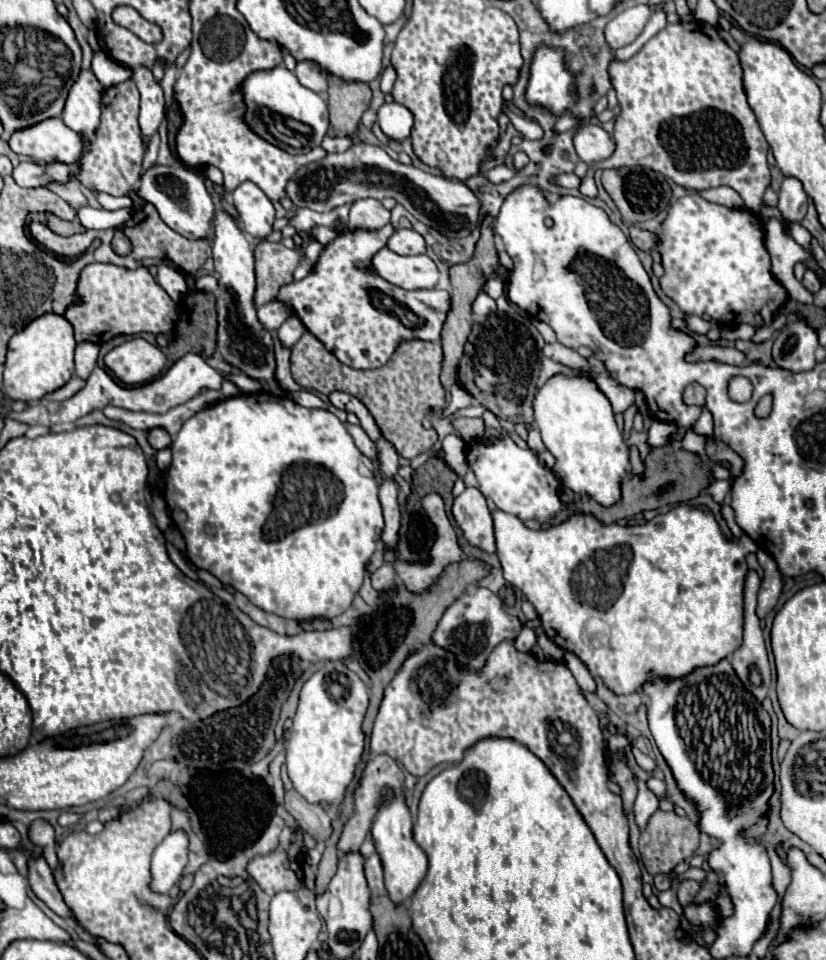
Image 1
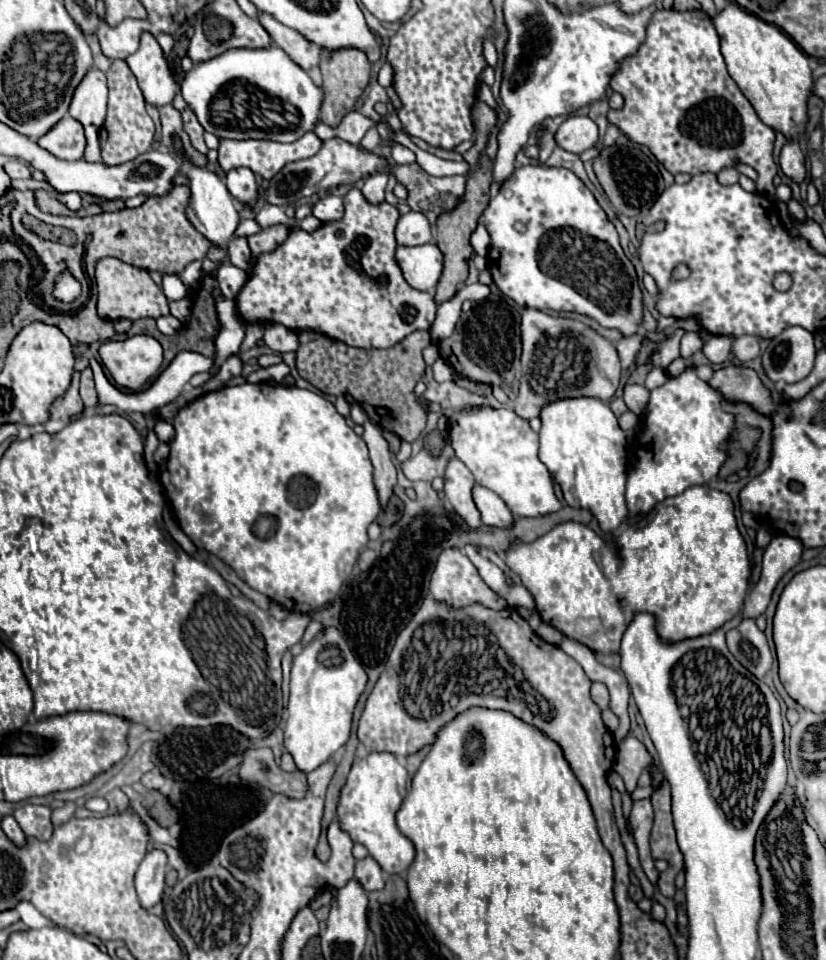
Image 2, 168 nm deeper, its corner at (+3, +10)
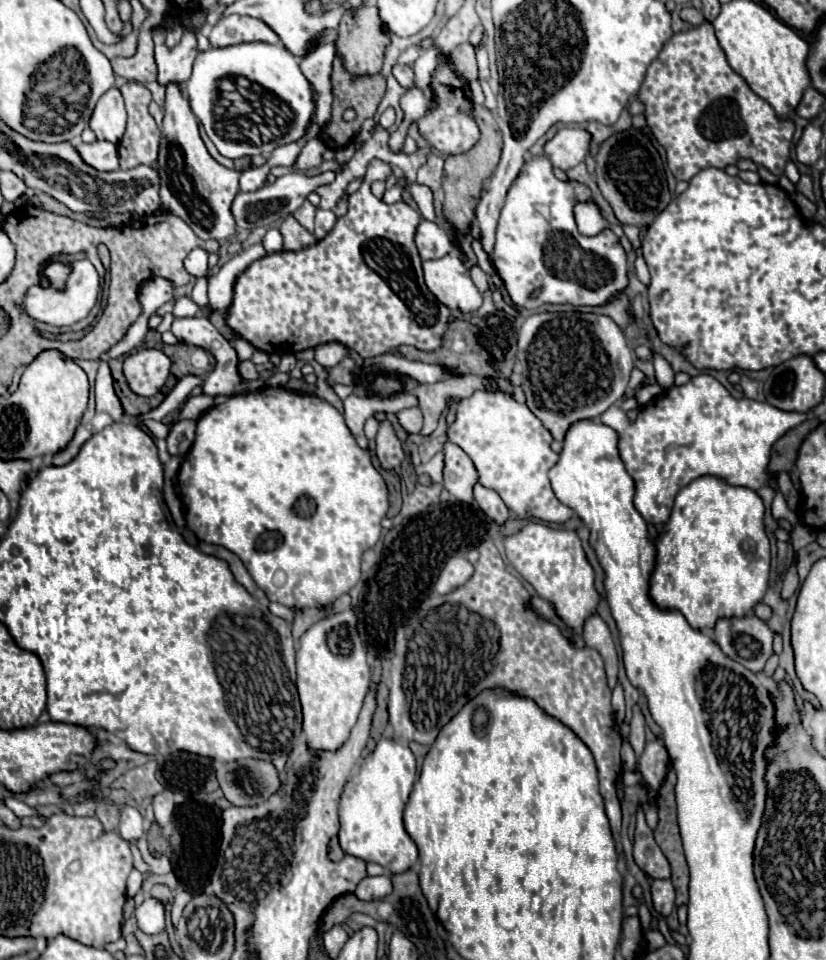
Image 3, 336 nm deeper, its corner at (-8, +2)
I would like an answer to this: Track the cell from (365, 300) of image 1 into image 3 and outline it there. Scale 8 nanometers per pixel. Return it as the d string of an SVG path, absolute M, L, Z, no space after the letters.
M368 179L362 181L360 189L356 193L350 193L350 197L348 197L348 213L336 221L334 229L322 241L318 241L316 245L312 245L308 249L300 249L300 251L270 253L270 255L254 261L236 279L234 301L232 301L230 311L228 311L228 325L240 337L250 341L256 349L266 351L266 353L276 353L276 355L298 353L298 351L312 349L316 345L330 343L330 341L338 341L338 343L354 349L362 359L372 359L372 357L378 357L378 355L384 355L384 353L396 353L398 347L402 347L402 345L412 345L412 347L416 347L420 351L436 351L440 347L440 343L442 343L442 335L444 335L444 329L448 325L450 309L446 305L442 305L440 301L436 301L436 297L432 297L432 293L428 293L428 287L424 285L424 279L422 279L422 259L420 259L420 255L416 251L416 245L414 245L414 231L416 231L418 223L420 223L420 213L414 211L408 203L398 201L394 205L386 205L382 199L372 195L370 181Z

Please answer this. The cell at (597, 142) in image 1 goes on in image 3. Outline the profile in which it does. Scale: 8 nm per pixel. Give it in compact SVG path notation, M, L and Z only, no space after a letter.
M564 127L544 145L544 151L554 167L568 171L586 159L590 141L592 135L584 127Z

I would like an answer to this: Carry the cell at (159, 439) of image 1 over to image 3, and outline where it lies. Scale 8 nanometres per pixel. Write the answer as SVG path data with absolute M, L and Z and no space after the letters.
M178 421L172 425L170 435L166 439L170 455L186 455L194 441L194 429L196 421Z

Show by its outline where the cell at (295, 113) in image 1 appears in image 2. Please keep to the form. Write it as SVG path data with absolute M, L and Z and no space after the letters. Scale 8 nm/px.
M277 45L265 49L227 49L209 61L193 63L181 83L181 95L201 127L219 139L269 139L283 143L297 141L303 133L315 129L323 99L321 89L311 81L307 71L293 63Z

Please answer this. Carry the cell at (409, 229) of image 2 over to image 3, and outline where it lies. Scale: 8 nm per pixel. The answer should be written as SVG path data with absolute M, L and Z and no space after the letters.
M428 219L420 221L414 241L422 259L440 259L454 251L450 235L438 223Z

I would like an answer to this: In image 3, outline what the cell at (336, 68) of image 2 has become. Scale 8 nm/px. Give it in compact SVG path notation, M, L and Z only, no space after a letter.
M374 5L360 7L356 13L356 19L346 13L338 25L338 39L336 39L336 55L342 59L344 69L352 77L364 77L364 75L376 75L382 69L382 57L384 49L388 45L388 33L376 13Z

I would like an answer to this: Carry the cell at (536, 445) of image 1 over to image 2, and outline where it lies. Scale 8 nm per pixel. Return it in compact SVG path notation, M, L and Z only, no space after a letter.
M523 309L521 313L521 371L523 379L527 381L529 389L519 389L515 399L515 411L523 419L535 419L539 417L541 409L547 403L553 403L561 397L595 397L601 401L609 401L621 381L621 369L619 369L619 355L613 343L599 333L595 333L591 327L577 319L569 317L553 317L549 313L543 313L539 309Z

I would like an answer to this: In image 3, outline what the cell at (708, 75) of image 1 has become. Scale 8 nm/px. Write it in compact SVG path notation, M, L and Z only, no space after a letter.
M708 21L688 31L674 33L666 41L656 61L648 67L646 79L636 97L644 105L644 117L650 131L666 149L668 167L676 181L690 181L706 167L726 169L728 165L736 165L740 159L750 159L756 165L766 167L776 177L784 175L792 147L794 123L792 119L778 119L774 109L760 99L736 71L732 71L722 47L718 45L714 27Z

